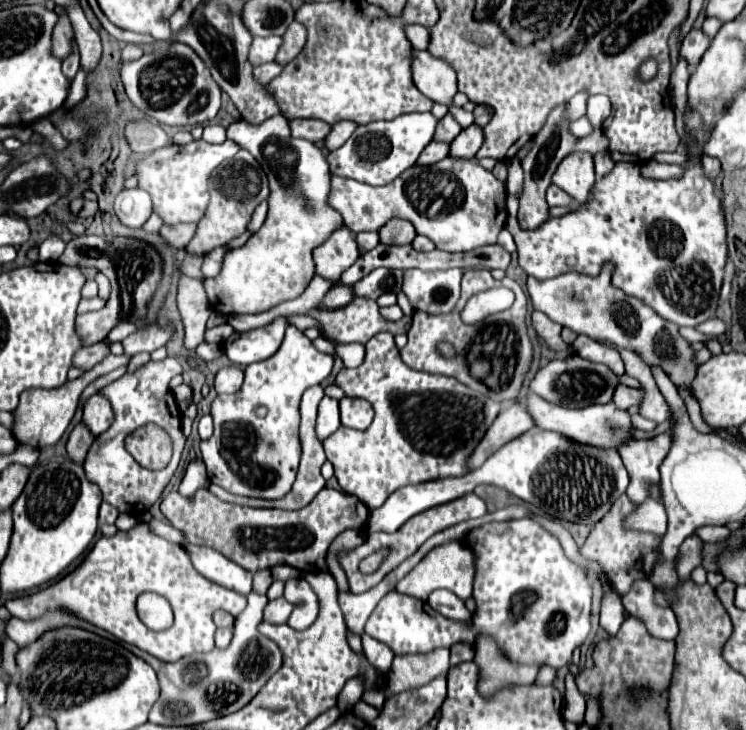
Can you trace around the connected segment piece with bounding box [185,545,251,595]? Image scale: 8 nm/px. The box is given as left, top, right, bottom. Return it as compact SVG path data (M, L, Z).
M187 545L185 547L193 567L201 571L207 579L215 581L221 587L233 589L241 595L249 595L251 591L251 573L241 569L237 563L225 559L225 555L217 553L215 549L209 547L199 547L199 545Z

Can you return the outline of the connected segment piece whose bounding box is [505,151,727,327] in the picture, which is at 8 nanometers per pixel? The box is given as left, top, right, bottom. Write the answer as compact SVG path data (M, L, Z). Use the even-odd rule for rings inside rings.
M685 151L685 155L687 155L687 163L685 163L685 167L683 167L683 175L679 177L679 179L663 179L663 181L653 181L653 179L645 179L645 177L641 177L641 173L637 171L637 165L633 165L633 163L615 163L615 167L613 167L613 171L609 173L609 175L605 175L603 179L599 179L597 181L597 185L593 187L593 193L591 193L591 197L589 197L589 201L585 201L585 205L579 205L573 213L569 213L569 215L561 215L559 219L557 217L549 217L549 221L545 221L545 225L541 225L541 227L537 227L537 229L531 229L531 231L525 231L525 229L521 229L521 225L519 225L519 221L517 221L517 217L509 217L507 219L507 229L509 229L509 233L513 235L513 239L515 239L515 243L517 243L517 255L519 255L519 267L527 273L527 275L533 275L535 279L551 279L551 277L555 277L555 275L563 275L563 273L571 273L571 271L575 271L575 273L581 273L581 275L593 275L593 277L597 277L597 273L599 273L599 269L601 269L601 263L603 261L613 261L615 263L615 273L613 273L613 277L611 277L611 283L613 283L613 287L617 287L617 289L621 289L621 291L625 291L627 295L631 295L631 297L637 297L639 301L643 301L645 305L649 305L651 309L655 309L655 313L659 315L659 317L663 317L665 321L671 321L671 323L675 323L675 325L687 325L687 327L697 327L699 323L703 323L703 321L707 321L707 319L711 319L711 317L715 317L715 311L717 311L717 299L719 299L719 291L721 291L721 281L723 281L723 269L725 269L725 263L727 263L727 229L725 229L725 217L723 217L723 211L721 211L721 199L715 195L715 187L713 187L713 183L709 181L709 177L703 173L703 165L701 165L701 159L699 159L699 155L693 155L693 153L689 153L689 151ZM669 275L677 275L675 277L675 281L671 281L669 279ZM677 283L677 299L673 299L673 297L667 297L669 295L669 291L673 291L673 289L669 289L669 287L673 287Z

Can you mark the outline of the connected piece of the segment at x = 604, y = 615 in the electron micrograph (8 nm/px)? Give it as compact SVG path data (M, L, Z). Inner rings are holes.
M607 589L603 595L603 603L601 603L601 627L609 633L609 635L617 635L621 623L625 621L625 609L621 603L621 597L617 595L617 591Z

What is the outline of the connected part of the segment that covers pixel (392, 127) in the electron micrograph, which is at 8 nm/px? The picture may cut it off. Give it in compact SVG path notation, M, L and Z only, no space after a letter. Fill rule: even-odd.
M405 113L393 121L377 121L361 125L347 139L347 143L327 155L333 175L355 179L367 185L387 185L405 169L413 167L419 153L433 139L437 119L431 113Z

